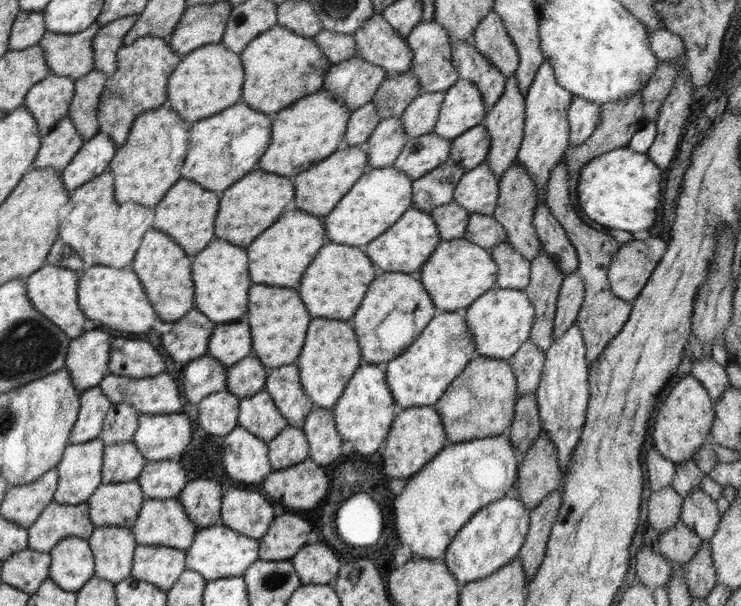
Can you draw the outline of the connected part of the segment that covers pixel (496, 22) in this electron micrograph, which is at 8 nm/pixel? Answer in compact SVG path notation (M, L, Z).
M491 10L474 29L474 43L477 51L508 79L519 65L520 59L514 40L502 23L502 19Z

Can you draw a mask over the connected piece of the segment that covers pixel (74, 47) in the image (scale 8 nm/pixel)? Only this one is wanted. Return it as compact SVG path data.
M94 22L88 29L75 34L57 34L47 31L40 39L39 45L43 48L43 55L50 73L56 76L69 76L79 79L94 69L93 40L100 28L102 25Z

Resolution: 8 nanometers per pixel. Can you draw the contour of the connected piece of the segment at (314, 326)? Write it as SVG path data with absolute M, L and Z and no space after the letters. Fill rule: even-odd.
M312 318L297 358L301 385L314 406L333 409L350 377L363 364L356 333L350 321Z

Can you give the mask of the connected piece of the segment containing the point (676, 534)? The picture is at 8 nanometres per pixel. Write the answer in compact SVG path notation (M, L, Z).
M678 520L672 528L659 533L659 553L675 563L686 564L702 546L703 540L688 528L681 520Z

